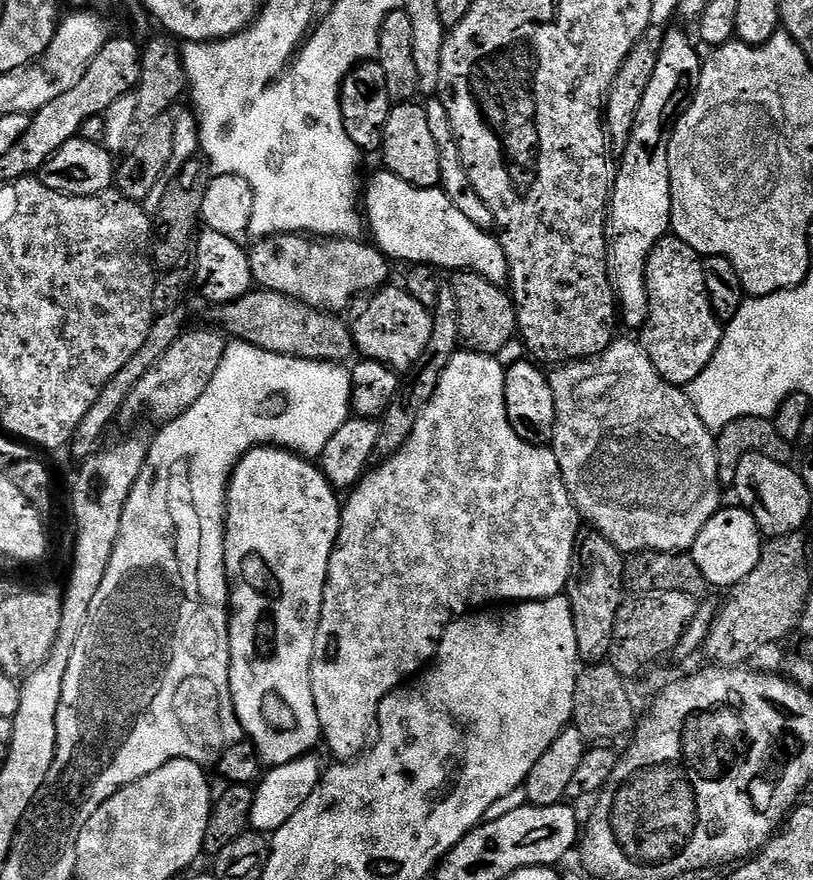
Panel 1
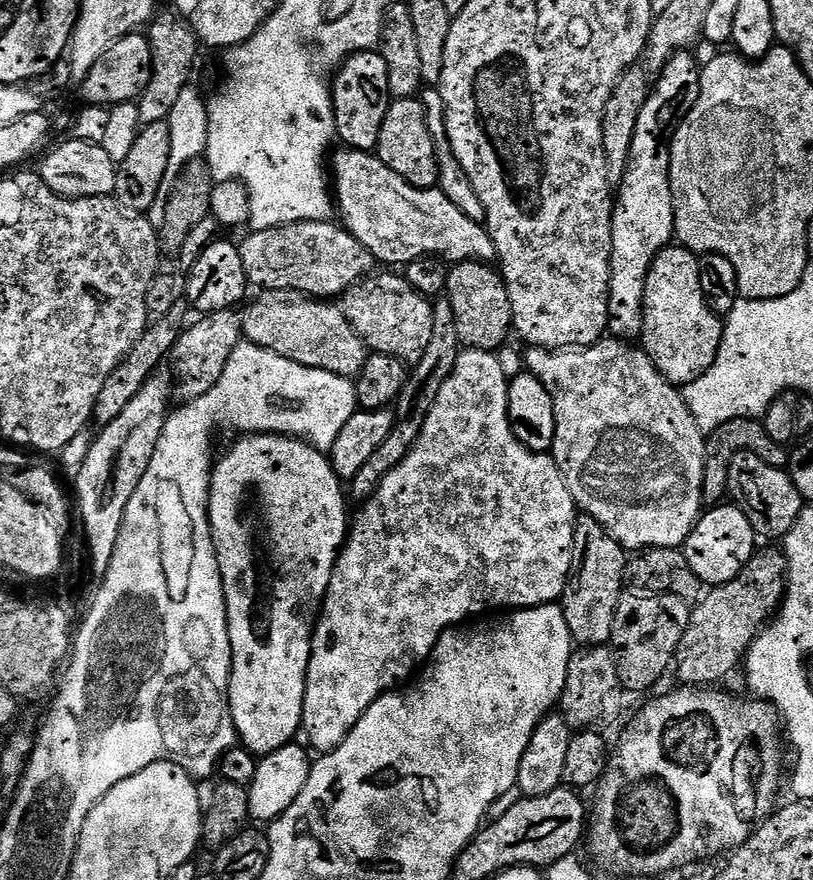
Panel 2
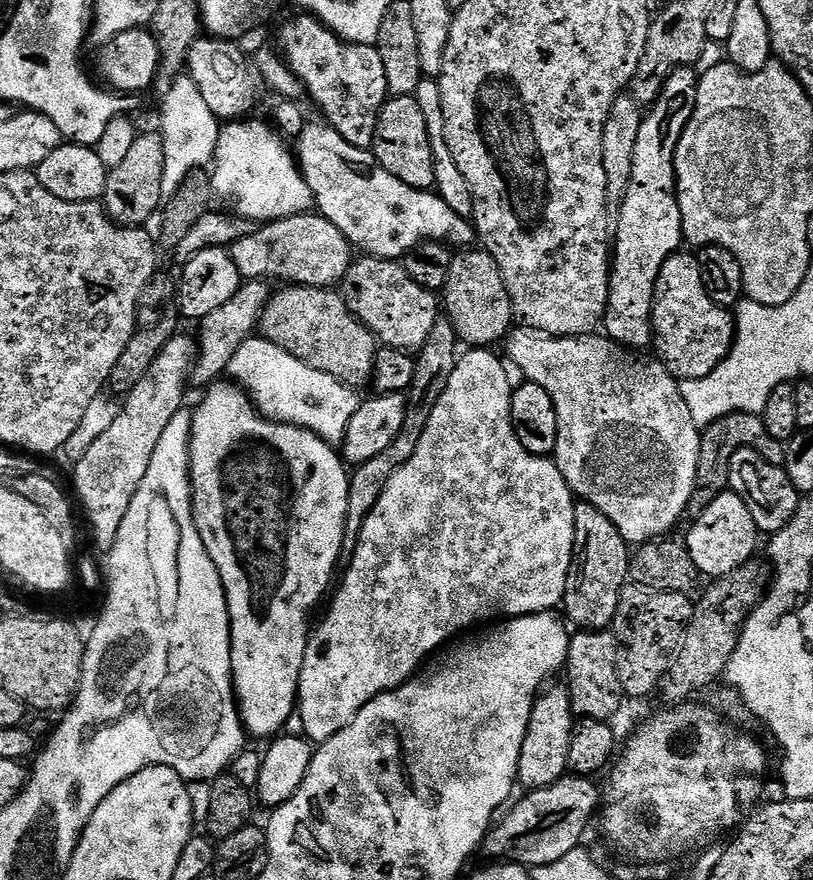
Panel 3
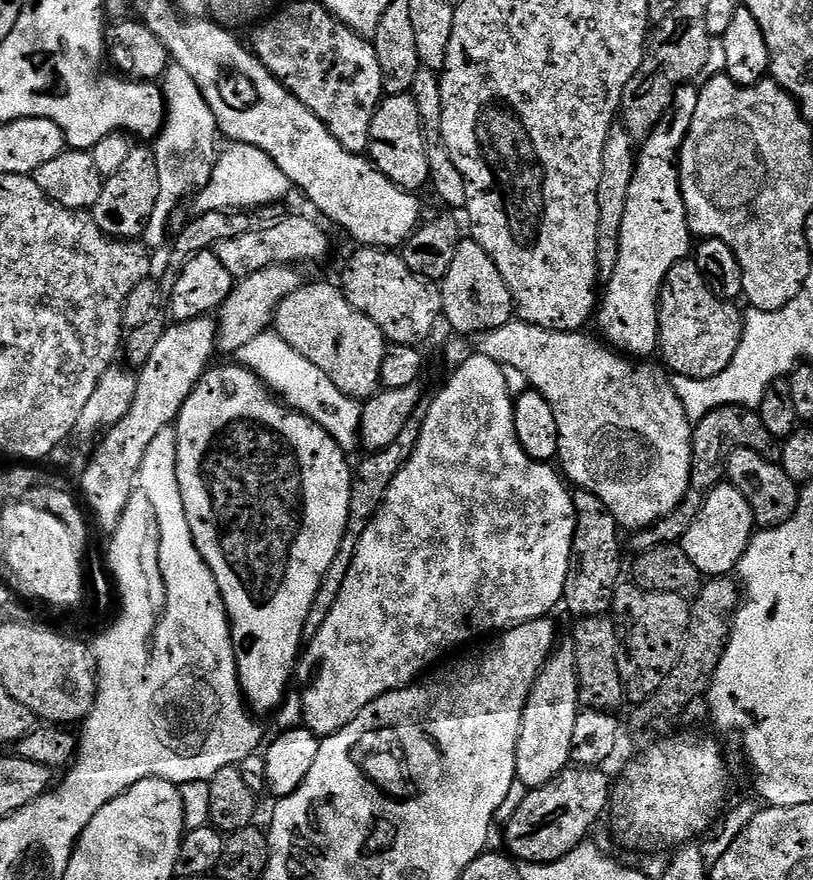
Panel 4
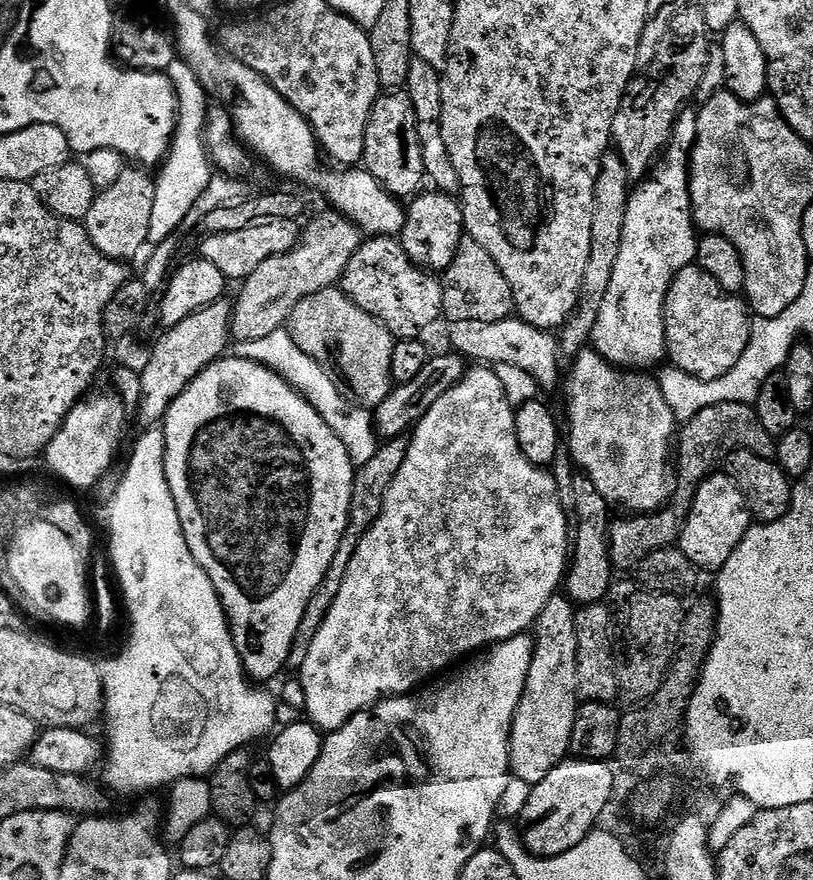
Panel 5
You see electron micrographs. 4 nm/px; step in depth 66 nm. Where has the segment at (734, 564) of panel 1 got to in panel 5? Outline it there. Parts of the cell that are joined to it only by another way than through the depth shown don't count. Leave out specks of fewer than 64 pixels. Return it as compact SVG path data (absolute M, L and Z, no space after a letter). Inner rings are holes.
M713 474L706 477L697 488L693 508L680 535L678 546L686 554L686 558L694 562L696 568L718 570L727 562L730 554L734 554L738 542L746 538L753 523L754 517L748 510L748 503L738 482L734 482L727 474Z

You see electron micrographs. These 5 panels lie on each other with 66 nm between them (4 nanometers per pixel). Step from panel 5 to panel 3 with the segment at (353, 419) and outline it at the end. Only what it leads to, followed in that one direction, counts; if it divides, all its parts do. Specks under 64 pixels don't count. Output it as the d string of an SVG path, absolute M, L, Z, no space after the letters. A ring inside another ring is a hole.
M253 338L234 354L227 375L248 393L257 412L267 420L293 424L318 434L330 445L343 445L346 426L350 426L350 418L354 418L358 396L353 389L330 378L330 374L306 366L306 362L286 354L286 350L274 346L274 342Z

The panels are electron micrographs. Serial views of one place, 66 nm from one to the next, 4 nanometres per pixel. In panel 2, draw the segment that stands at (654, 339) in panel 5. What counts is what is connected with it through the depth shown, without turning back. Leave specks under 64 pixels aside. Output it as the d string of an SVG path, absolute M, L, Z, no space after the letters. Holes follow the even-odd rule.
M691 51L676 52L670 62L658 73L654 87L648 93L646 106L642 106L642 114L638 114L638 130L634 134L634 146L630 146L630 158L626 166L626 174L618 185L618 195L612 209L612 277L610 278L610 294L608 295L608 332L615 339L632 342L644 329L644 291L646 278L654 258L663 248L673 243L676 227L674 226L674 202L670 190L670 154L672 139L678 126L694 110L694 102L700 97L701 65L696 65Z

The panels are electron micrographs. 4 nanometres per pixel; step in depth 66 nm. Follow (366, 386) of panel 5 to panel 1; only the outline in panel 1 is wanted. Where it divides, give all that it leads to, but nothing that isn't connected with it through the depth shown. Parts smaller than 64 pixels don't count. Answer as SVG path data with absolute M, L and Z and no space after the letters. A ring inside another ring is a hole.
M253 290L234 302L213 307L211 311L217 320L215 323L233 341L242 344L303 360L328 360L332 364L351 361L354 356L351 327L343 324L339 315L320 312L286 294Z

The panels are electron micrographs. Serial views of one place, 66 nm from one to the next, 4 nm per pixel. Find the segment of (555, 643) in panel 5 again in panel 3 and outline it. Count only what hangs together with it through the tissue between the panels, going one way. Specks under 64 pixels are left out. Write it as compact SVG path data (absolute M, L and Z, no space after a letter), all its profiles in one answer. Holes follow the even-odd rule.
M567 687L550 688L541 691L536 698L536 705L530 714L530 726L522 742L522 754L518 758L516 778L518 784L527 790L548 788L557 784L569 771L570 742L578 720L573 713L572 699Z

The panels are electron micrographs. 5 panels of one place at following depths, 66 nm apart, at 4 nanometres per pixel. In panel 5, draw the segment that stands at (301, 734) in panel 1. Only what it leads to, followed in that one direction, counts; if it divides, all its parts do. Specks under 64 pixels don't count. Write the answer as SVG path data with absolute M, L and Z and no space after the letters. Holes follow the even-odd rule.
M235 354L216 360L202 370L165 414L162 427L166 458L164 469L166 480L170 486L170 494L176 503L178 518L182 522L182 530L186 538L186 546L190 546L190 554L206 570L214 590L228 615L228 626L232 630L232 641L238 650L244 670L256 682L272 680L280 671L288 668L290 650L294 646L294 638L298 634L298 626L302 626L302 614L306 614L306 606L310 606L310 598L322 586L326 578L326 570L330 570L330 562L334 562L334 554L338 554L338 546L344 533L348 531L348 511L350 510L350 494L352 493L352 477L354 465L346 446L326 426L326 422L318 414L318 410L272 368L253 360L244 360Z

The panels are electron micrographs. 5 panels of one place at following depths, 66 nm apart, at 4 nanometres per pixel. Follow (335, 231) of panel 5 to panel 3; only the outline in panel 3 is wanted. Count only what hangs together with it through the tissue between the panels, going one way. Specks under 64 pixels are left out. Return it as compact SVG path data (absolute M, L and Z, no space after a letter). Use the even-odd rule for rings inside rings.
M250 280L241 283L238 294L234 294L234 298L230 298L230 302L226 302L226 306L218 306L218 310L214 310L214 314L206 314L206 318L199 321L200 336L198 335L196 359L192 365L190 377L193 385L211 386L227 373L234 354L238 354L240 347L253 339L260 322L260 315L264 312L265 304L268 303L269 295L270 288L265 281Z

